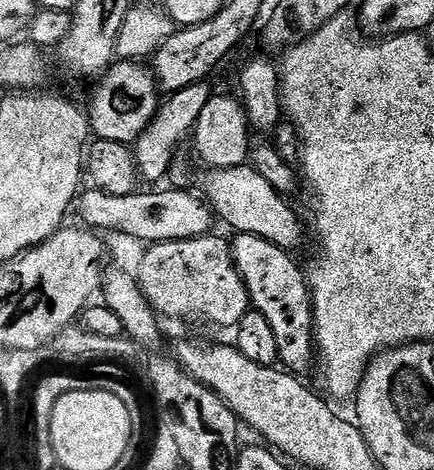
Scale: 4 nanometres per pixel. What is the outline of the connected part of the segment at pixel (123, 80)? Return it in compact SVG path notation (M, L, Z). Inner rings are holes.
M119 61L95 82L97 85L90 108L90 129L101 141L117 141L128 145L135 143L142 131L146 131L146 127L155 119L162 97L151 68L144 66L143 69L132 61Z

